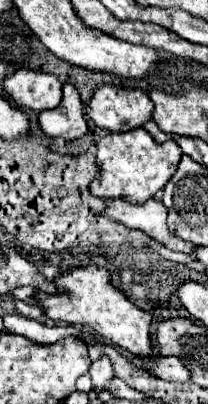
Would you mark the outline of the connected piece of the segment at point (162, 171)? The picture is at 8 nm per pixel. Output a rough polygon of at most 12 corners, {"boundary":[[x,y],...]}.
{"boundary":[[142,127],[96,143],[96,197],[144,203],[182,157]]}

